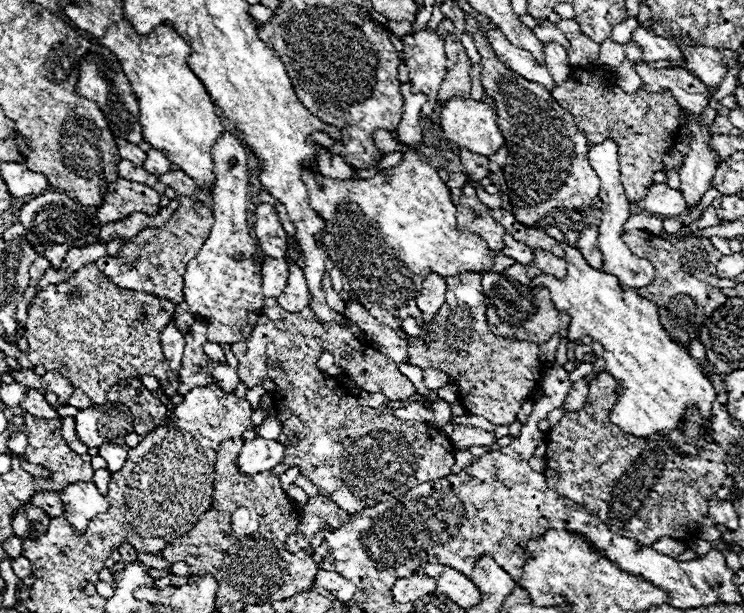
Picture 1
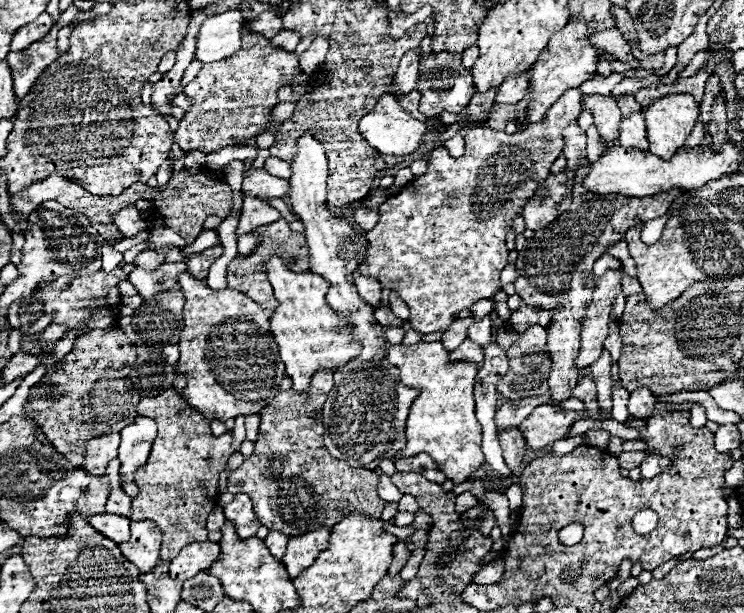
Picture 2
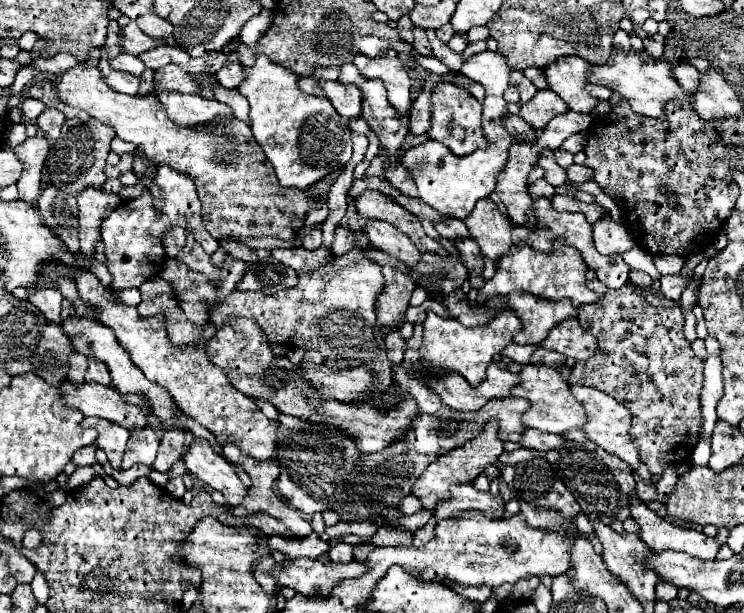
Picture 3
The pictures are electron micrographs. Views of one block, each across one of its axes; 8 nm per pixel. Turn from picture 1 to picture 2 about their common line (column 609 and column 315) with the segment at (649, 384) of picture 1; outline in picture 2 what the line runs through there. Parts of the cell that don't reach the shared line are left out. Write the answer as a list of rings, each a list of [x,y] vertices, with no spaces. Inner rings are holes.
[[[272,256],[264,264],[266,276],[274,288],[278,308],[270,316],[270,330],[280,348],[280,360],[286,364],[286,376],[292,378],[296,392],[306,392],[310,376],[318,370],[336,370],[360,354],[360,342],[350,334],[350,322],[346,316],[332,310],[326,302],[328,282],[320,274],[292,272],[278,256]]]

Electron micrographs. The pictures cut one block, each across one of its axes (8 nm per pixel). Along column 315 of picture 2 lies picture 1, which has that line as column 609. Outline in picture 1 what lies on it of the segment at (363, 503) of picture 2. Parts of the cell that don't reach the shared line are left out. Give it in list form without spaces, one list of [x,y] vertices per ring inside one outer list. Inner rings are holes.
[[[600,372],[590,382],[584,408],[566,412],[546,434],[546,484],[610,524],[614,534],[634,538],[644,546],[652,546],[662,536],[690,542],[696,538],[698,520],[708,514],[708,498],[728,478],[726,452],[712,452],[705,444],[706,450],[700,454],[682,456],[660,438],[636,438],[620,432],[610,422],[617,386],[611,374]]]

